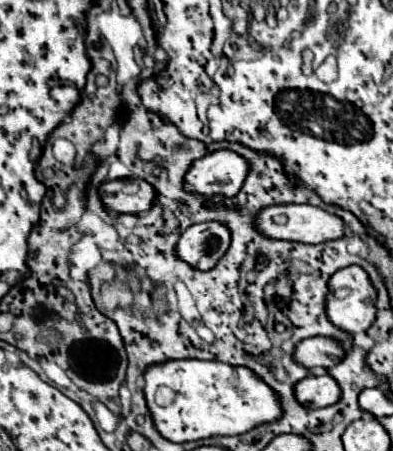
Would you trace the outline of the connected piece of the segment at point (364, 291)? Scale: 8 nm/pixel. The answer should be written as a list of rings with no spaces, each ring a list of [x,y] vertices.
[[[359,265],[339,269],[335,275],[331,275],[329,295],[327,295],[327,317],[331,319],[331,323],[335,323],[343,331],[349,331],[349,333],[367,331],[377,317],[375,301],[377,301],[377,291],[369,275],[365,273],[365,269],[361,269]]]

